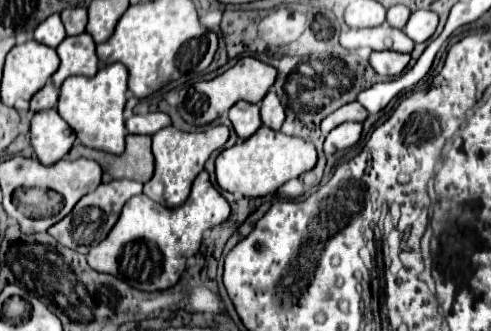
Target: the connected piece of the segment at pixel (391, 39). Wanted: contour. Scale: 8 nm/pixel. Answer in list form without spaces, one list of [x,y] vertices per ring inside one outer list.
[[[386,22],[376,28],[346,30],[340,34],[340,44],[348,50],[368,46],[372,50],[394,50],[394,52],[412,52],[414,42],[398,28],[388,26]]]

